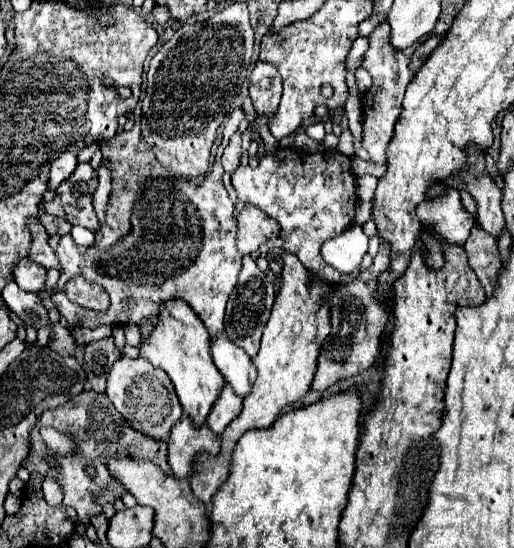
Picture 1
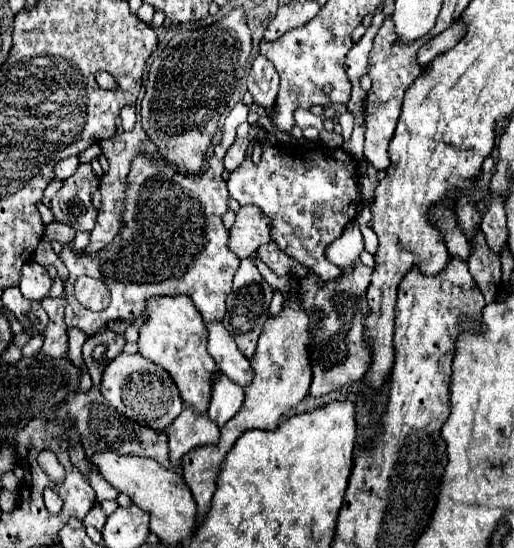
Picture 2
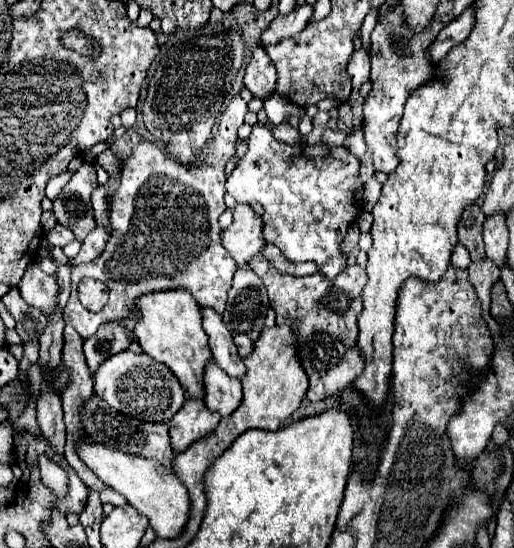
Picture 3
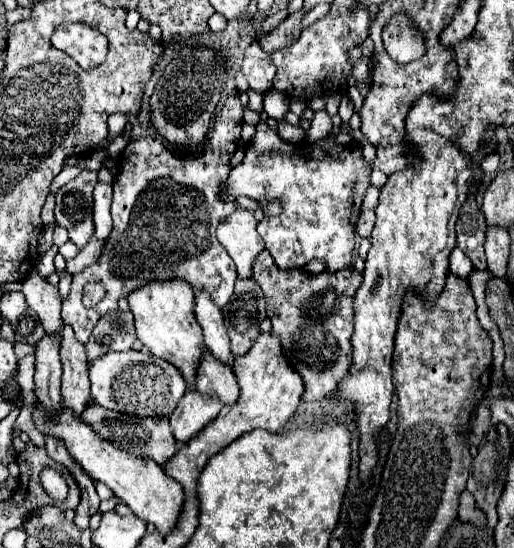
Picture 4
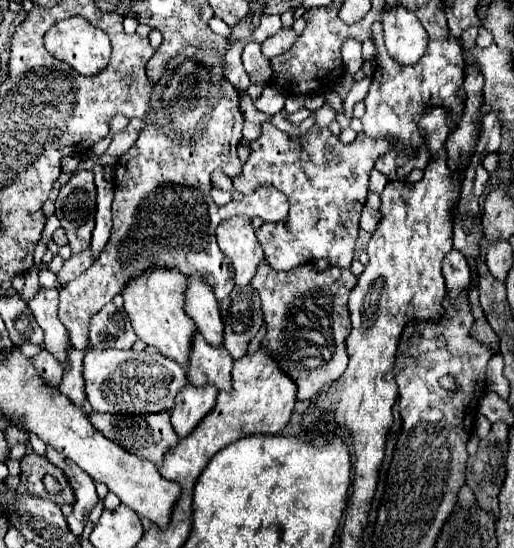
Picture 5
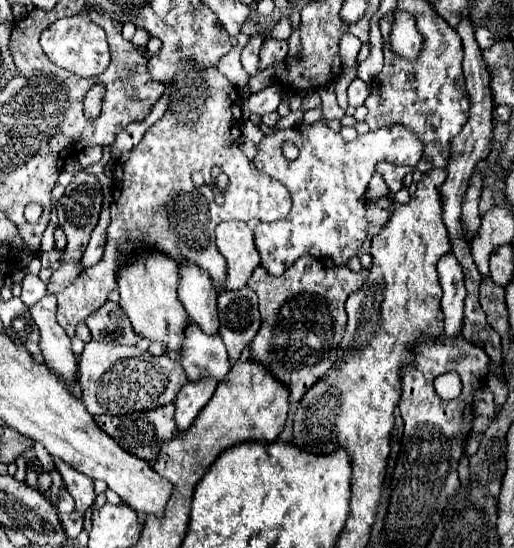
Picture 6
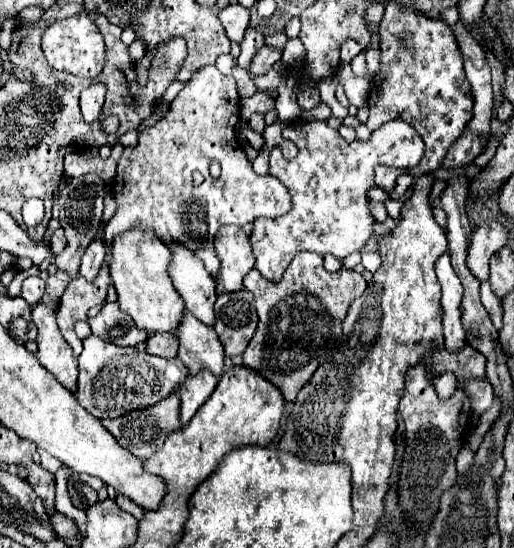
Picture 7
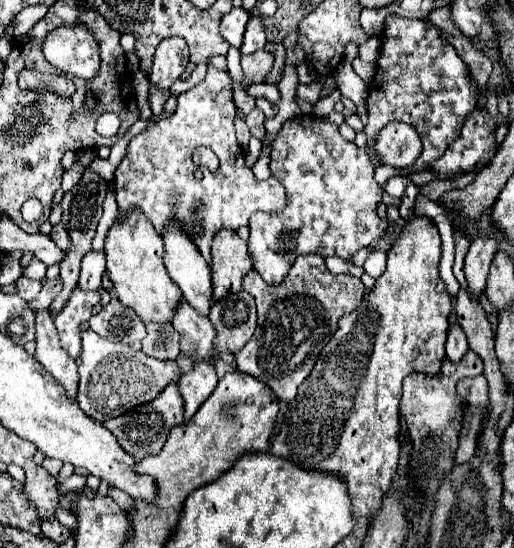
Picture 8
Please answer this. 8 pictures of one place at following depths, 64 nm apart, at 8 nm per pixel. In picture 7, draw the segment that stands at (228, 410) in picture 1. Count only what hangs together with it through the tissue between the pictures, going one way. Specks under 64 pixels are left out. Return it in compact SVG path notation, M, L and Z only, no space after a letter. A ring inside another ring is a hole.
M188 310L178 328L178 358L188 368L190 376L196 376L202 370L210 370L214 376L224 372L224 346L214 332L206 324L200 324Z

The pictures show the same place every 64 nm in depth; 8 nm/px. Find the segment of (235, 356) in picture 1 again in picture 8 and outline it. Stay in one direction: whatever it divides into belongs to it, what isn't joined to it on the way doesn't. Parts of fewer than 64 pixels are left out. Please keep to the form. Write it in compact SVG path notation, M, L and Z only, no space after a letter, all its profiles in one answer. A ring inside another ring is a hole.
M170 224L168 232L164 232L164 264L168 270L168 276L178 284L178 288L184 294L184 300L196 308L196 312L200 316L208 316L210 314L210 306L212 306L212 276L210 276L210 266L206 264L206 260L200 256L198 248L188 240L188 236L184 236L184 232L180 232L178 224Z

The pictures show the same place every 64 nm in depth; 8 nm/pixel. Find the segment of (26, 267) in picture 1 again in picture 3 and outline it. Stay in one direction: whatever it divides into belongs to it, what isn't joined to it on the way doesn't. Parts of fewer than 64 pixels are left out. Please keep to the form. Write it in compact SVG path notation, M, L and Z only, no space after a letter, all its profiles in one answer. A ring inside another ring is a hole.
M32 262L26 268L26 272L24 272L22 282L20 282L18 288L20 288L20 294L26 300L26 304L36 306L46 316L48 316L48 312L52 312L52 308L56 308L58 284L56 284L54 276L42 272L36 262Z

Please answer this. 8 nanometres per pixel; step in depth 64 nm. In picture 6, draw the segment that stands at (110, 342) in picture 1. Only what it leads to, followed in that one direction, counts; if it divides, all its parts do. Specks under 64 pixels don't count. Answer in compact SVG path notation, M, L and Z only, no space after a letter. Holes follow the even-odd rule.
M114 302L104 304L92 316L88 316L86 326L90 328L92 340L96 342L116 342L122 346L136 346L140 340L132 332L132 324L124 314L124 310Z

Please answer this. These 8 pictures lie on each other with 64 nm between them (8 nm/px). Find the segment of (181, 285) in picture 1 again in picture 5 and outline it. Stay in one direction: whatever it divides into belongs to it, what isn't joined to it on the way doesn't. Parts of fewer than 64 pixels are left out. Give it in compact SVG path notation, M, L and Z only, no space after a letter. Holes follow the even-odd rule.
M222 82L222 98L218 106L214 108L212 116L204 120L200 130L192 136L176 136L170 128L164 126L148 126L140 132L140 138L136 144L120 156L116 164L116 174L114 174L114 202L112 202L113 227L110 240L102 252L102 256L92 264L92 282L70 282L68 288L60 290L60 310L58 316L66 330L70 332L70 342L74 348L84 350L88 348L88 326L90 320L96 312L100 312L116 294L122 294L126 284L144 272L152 268L176 268L184 276L200 276L212 290L218 302L230 296L234 288L234 276L232 276L232 266L230 260L220 252L214 230L216 226L232 218L234 214L243 214L250 218L259 216L264 222L276 222L282 220L288 214L288 200L282 192L276 192L274 188L256 188L251 194L244 195L242 200L232 200L226 206L216 206L210 190L212 190L212 172L222 170L228 176L236 176L240 172L240 160L236 156L238 142L242 140L242 128L244 116L240 112L240 96L236 88L230 82Z

